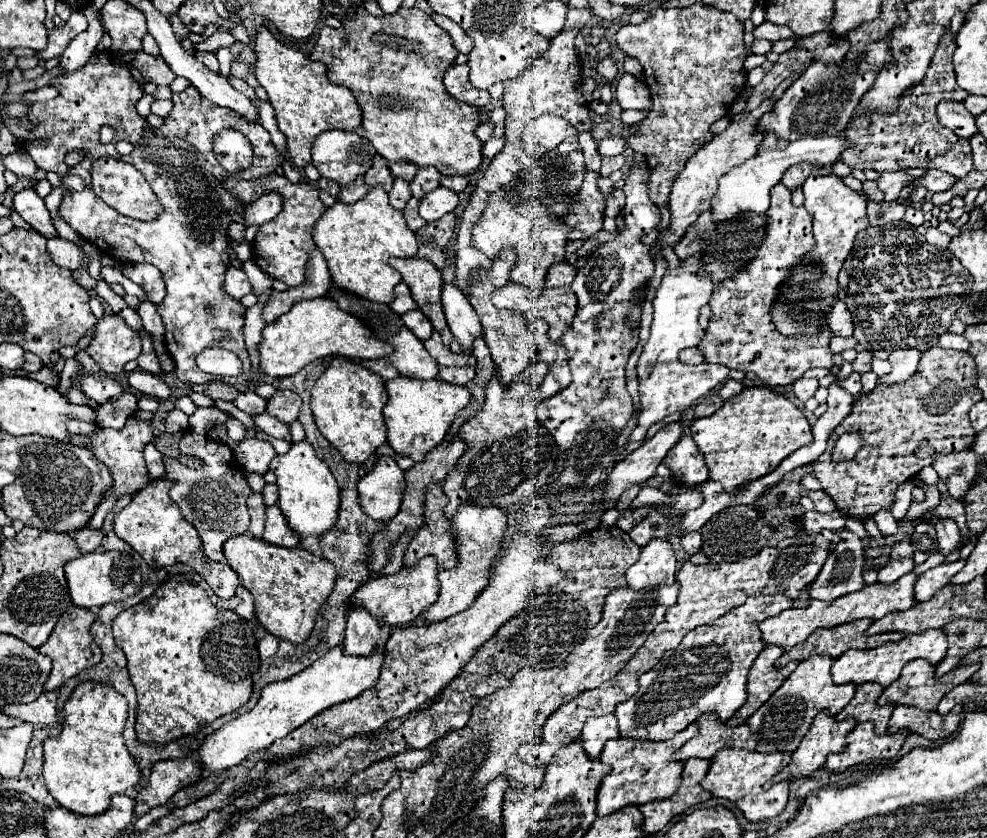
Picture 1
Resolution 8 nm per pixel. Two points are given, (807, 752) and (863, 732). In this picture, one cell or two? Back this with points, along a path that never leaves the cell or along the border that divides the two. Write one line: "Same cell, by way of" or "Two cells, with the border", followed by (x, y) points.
Two cells, with the border (824, 768), (828, 755), (845, 751), (845, 746), (847, 746), (846, 737), (848, 733), (854, 730), (857, 723)

